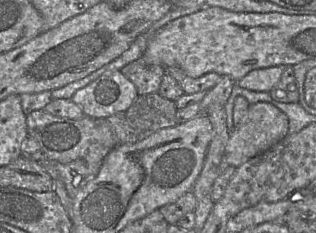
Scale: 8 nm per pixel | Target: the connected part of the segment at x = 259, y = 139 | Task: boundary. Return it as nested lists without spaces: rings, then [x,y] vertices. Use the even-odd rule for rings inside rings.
[[[269,102],[249,106],[242,121],[230,132],[226,161],[239,167],[284,139],[289,130],[287,115]]]

